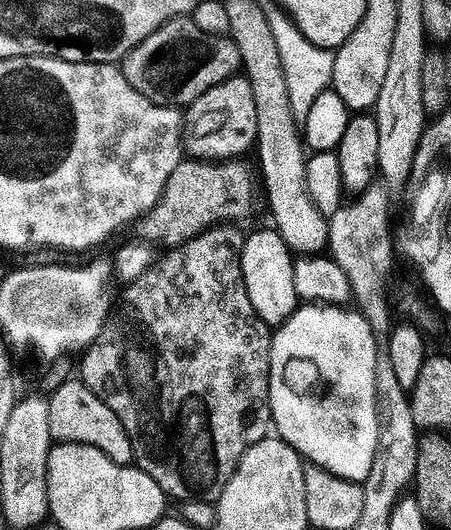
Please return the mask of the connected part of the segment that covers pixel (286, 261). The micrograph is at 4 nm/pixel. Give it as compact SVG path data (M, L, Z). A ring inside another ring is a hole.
M275 229L260 230L243 239L240 248L240 263L242 264L242 276L246 284L246 292L250 292L250 304L254 304L254 312L262 316L262 320L273 328L279 328L292 319L298 307L301 305L300 297L296 295L294 288L294 270L292 268L294 258L288 249L288 245L282 240L282 236Z

